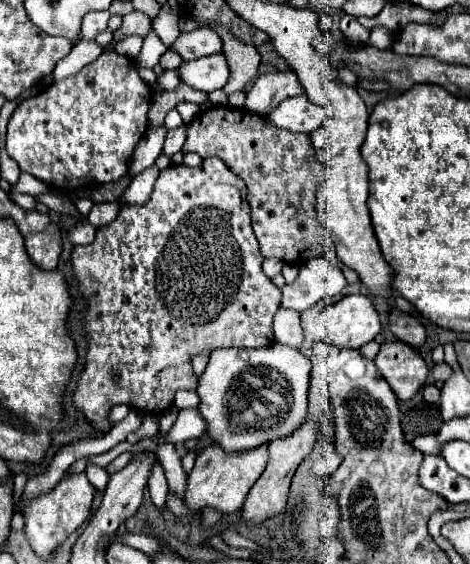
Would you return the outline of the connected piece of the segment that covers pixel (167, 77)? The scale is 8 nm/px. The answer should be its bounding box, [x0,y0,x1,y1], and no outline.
[156,71,180,91]

